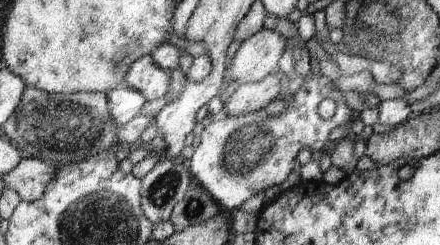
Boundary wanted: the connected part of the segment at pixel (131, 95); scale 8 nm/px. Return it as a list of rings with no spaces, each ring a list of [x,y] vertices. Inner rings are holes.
[[[127,86],[115,88],[115,90],[107,92],[106,95],[107,102],[109,102],[109,116],[117,126],[133,120],[140,114],[141,108],[148,101],[141,92],[133,90],[131,87],[127,88]]]

